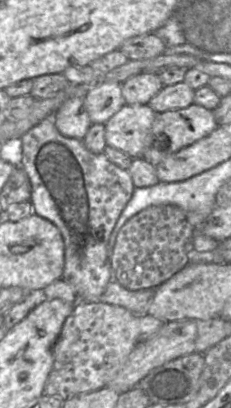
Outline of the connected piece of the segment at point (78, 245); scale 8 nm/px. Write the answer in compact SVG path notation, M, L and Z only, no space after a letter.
M52 117L32 127L21 137L21 141L20 167L25 170L31 183L33 213L53 223L64 241L62 279L72 286L79 301L100 302L100 297L112 279L108 242L121 212L133 195L135 186L132 178L127 170L112 163L104 153L89 151L83 140L62 135Z

